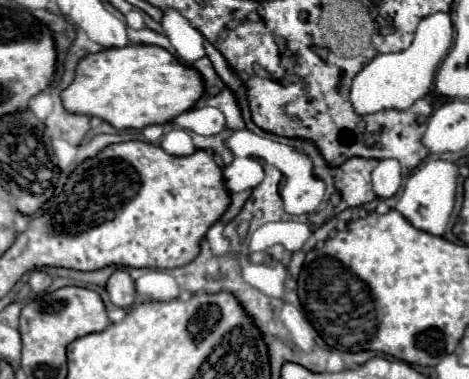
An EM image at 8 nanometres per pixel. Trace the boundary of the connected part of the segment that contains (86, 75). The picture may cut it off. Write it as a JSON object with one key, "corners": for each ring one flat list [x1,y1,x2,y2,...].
{"corners":[[160,46,106,48,80,60,74,82,62,92,66,110,98,116,118,130,142,130,152,124,168,124,188,112,204,94,204,82,196,68,182,64]]}

